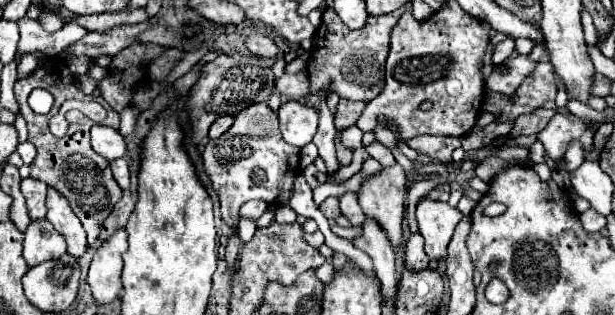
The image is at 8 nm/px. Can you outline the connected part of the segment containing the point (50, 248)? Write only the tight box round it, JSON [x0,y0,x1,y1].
[24,220,66,266]

